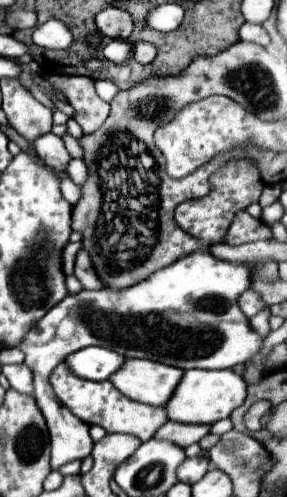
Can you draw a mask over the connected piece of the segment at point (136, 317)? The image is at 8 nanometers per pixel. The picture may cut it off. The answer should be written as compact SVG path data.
M193 253L187 255L161 271L155 271L141 283L111 291L81 291L77 295L67 295L61 303L57 303L39 323L35 329L29 331L29 335L23 339L19 349L25 353L25 361L29 363L33 375L35 375L35 401L47 421L49 435L51 435L51 469L59 471L61 465L73 461L73 459L85 459L91 455L93 441L89 437L89 425L77 419L59 399L55 397L49 375L51 371L73 351L79 351L89 345L107 347L113 351L119 351L119 355L125 357L139 357L139 359L151 359L165 365L173 365L179 369L229 369L239 363L247 363L251 357L255 357L263 347L263 337L249 327L249 319L243 315L243 311L237 307L237 297L249 287L249 269L241 263L227 263L221 259L215 259L211 253Z

